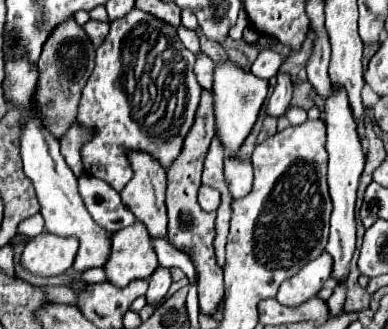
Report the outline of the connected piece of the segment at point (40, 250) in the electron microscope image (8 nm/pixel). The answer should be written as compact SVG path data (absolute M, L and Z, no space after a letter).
M41 233L25 245L21 253L21 267L39 277L55 277L71 269L75 255L77 255L75 237Z

